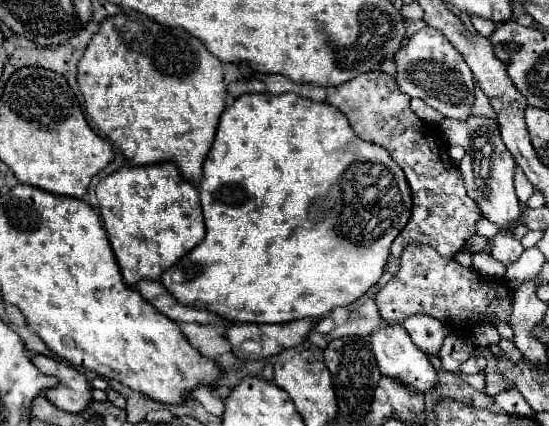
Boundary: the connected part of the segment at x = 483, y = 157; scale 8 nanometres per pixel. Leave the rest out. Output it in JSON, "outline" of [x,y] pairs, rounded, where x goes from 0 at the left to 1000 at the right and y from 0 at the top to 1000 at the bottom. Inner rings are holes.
{"outline":[[[858,272],[847,286],[811,277],[803,305],[807,319],[814,324],[814,338],[836,338],[851,357],[847,371],[836,380],[836,399],[843,404],[851,455],[872,479],[876,502],[909,531],[923,531],[938,521],[949,498],[949,479],[934,441],[934,408],[942,385],[913,329],[909,291],[880,272]]]}

